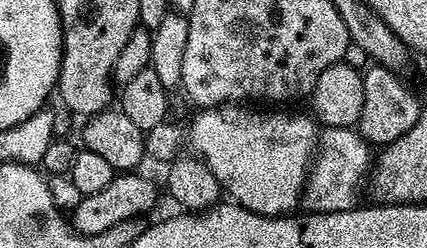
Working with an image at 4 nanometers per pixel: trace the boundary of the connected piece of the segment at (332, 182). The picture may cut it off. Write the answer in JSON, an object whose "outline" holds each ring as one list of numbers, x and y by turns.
{"outline":[[321,128,312,164,308,170,308,180,304,183,303,208,310,213,337,213,353,208,357,204,356,192,360,189,360,180,369,176,373,161,373,150,355,128]]}

